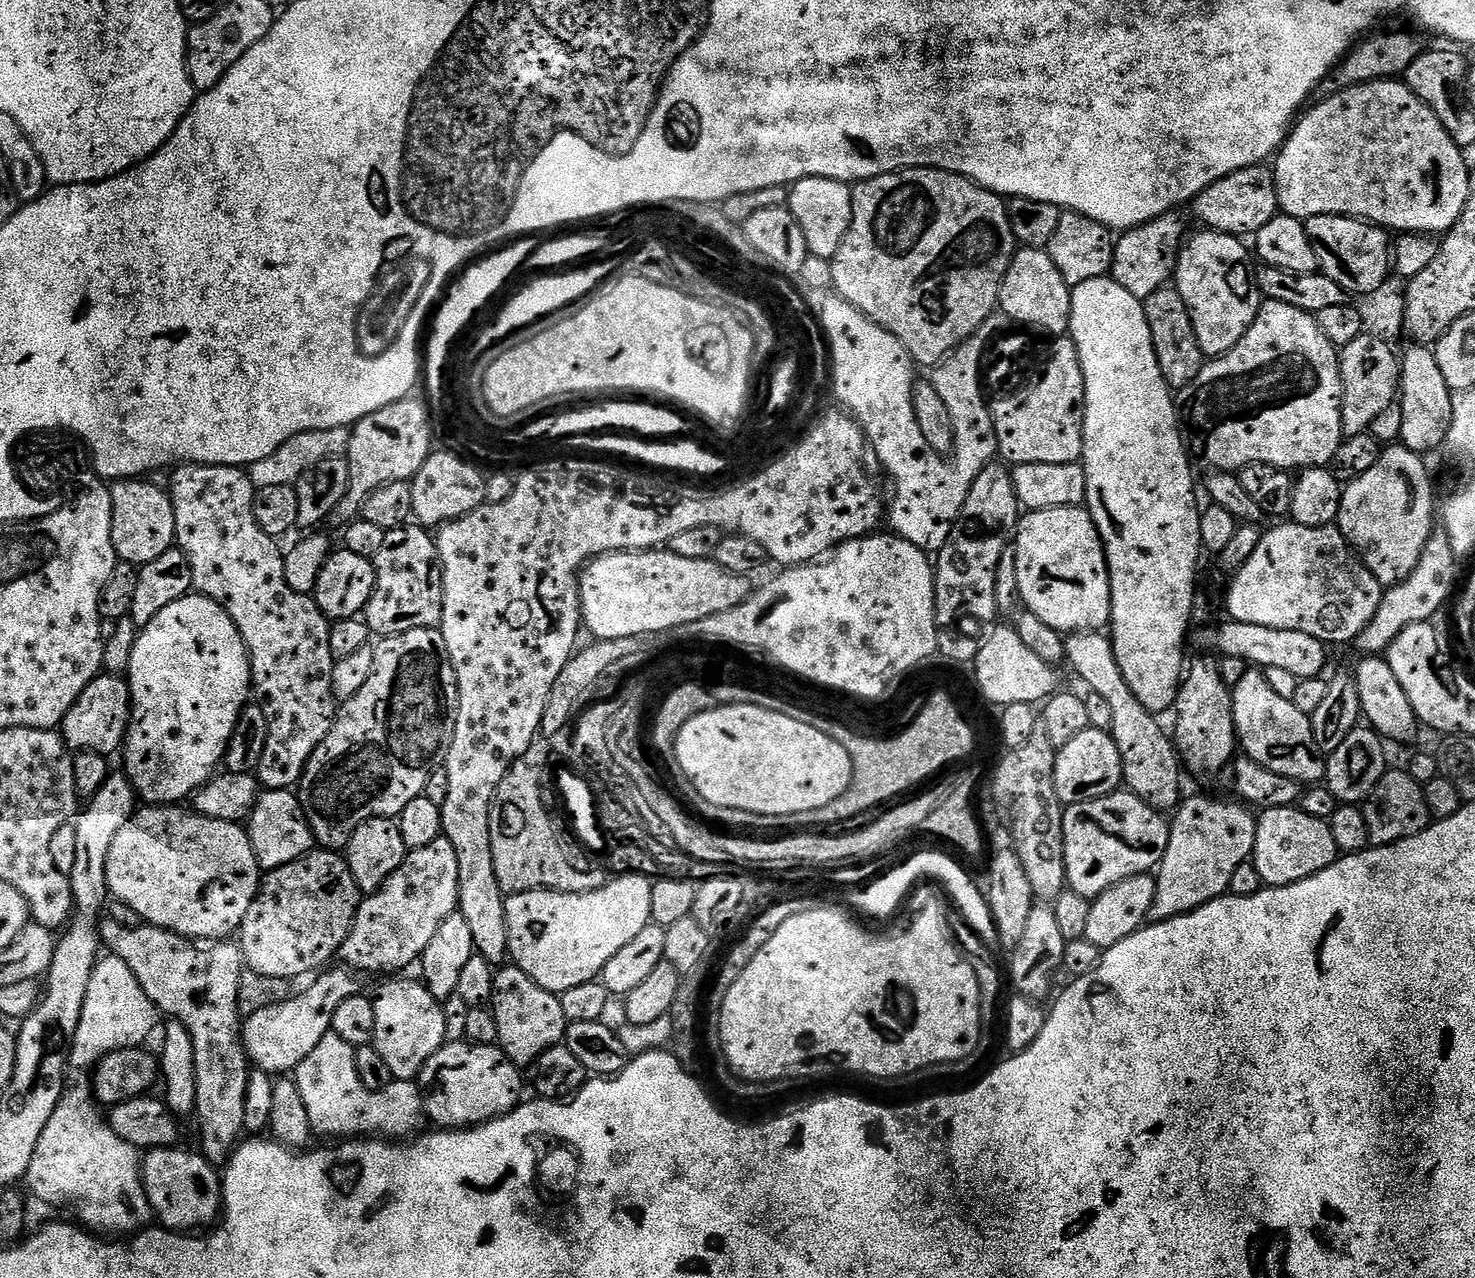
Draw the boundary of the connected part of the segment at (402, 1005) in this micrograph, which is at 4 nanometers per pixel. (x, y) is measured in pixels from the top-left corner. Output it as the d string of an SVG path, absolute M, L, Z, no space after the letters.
M419 979L416 980L392 980L377 995L374 1000L374 1038L372 1044L382 1054L386 1066L390 1066L393 1077L397 1081L412 1080L419 1077L420 1072L424 1069L424 1064L429 1058L436 1053L438 1041L432 1031L435 1030L436 1024L432 1019L437 1018L438 1012L428 1008L429 994L427 988Z

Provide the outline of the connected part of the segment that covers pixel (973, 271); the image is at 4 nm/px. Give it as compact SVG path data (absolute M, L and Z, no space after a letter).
M903 168L900 172L887 172L869 180L859 181L852 188L852 221L842 246L838 246L838 254L831 259L832 288L835 295L841 296L843 300L850 302L850 306L869 316L890 334L894 334L894 338L898 338L898 342L906 346L906 350L917 365L936 366L947 360L997 311L1002 282L1017 251L1018 245L1014 238L1014 230L1010 226L1007 203L997 193L975 184L973 180L967 180L965 176L959 176L957 172L947 172L941 168Z

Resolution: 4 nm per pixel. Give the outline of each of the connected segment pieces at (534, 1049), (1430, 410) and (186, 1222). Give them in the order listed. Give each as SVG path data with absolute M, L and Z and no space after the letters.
M501 967L495 973L493 994L490 1011L498 1022L498 1046L516 1065L532 1065L547 1048L563 1041L570 1022L562 1014L559 995L542 990L521 968Z
M1411 346L1402 352L1400 365L1400 386L1398 402L1402 406L1402 434L1400 440L1403 447L1411 452L1427 454L1435 448L1444 448L1448 439L1448 431L1452 425L1452 389L1446 386L1446 378L1442 378L1442 370L1438 370L1436 353L1428 346Z
M183 1147L153 1148L143 1157L142 1179L155 1219L168 1230L196 1230L222 1212L222 1176L199 1151L183 1152Z

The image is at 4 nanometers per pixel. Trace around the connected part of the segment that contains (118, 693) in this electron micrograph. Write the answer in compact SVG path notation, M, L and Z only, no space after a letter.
M101 674L82 690L78 702L66 714L62 725L64 743L76 752L113 754L121 751L128 734L130 719L130 693L127 679L116 674Z

